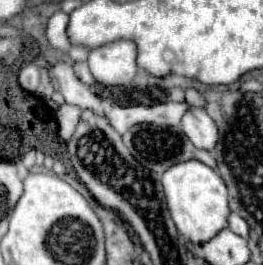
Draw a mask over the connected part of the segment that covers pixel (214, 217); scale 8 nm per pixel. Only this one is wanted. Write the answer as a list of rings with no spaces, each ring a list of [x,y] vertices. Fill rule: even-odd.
[[[190,160],[190,162],[178,162],[170,166],[170,170],[162,174],[162,186],[176,228],[190,242],[202,244],[214,238],[222,228],[226,228],[226,220],[230,214],[228,188],[222,182],[222,178],[216,174],[216,170],[212,170],[204,162]]]

